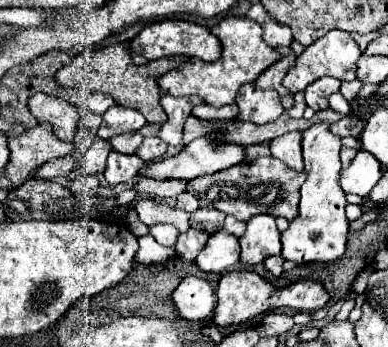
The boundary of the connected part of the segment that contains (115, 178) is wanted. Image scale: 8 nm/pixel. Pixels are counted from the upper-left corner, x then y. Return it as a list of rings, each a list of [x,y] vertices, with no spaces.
[[[111,152],[107,158],[107,170],[105,170],[105,180],[109,184],[119,184],[127,182],[133,176],[137,176],[139,168],[143,166],[143,160],[137,154],[123,154],[123,152]]]

